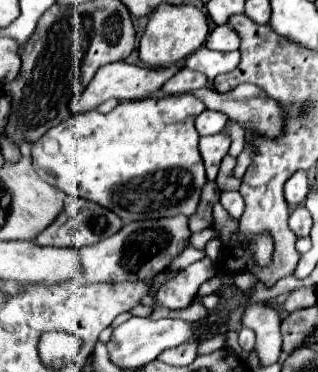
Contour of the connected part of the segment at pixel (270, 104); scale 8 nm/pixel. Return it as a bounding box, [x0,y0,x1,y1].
[192,84,284,136]

